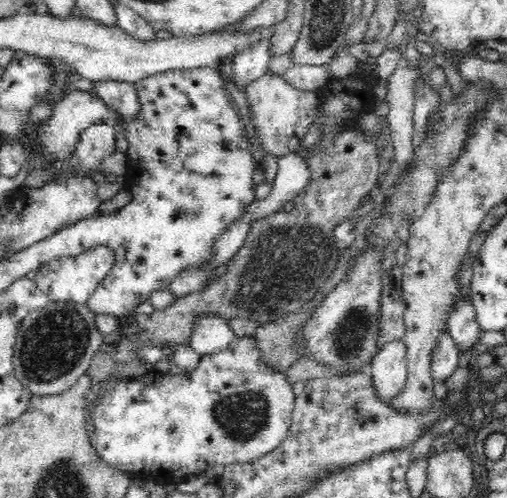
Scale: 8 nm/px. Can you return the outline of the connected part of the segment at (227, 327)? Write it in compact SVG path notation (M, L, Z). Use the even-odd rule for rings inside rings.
M205 312L197 318L191 330L189 346L200 355L208 355L227 348L233 338L233 329L226 318Z

